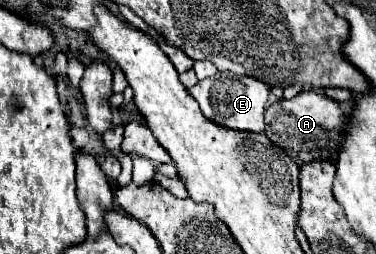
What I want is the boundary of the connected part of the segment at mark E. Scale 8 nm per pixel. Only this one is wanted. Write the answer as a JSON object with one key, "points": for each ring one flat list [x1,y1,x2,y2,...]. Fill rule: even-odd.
{"points":[[217,72,211,78,205,78,203,82,197,82,193,88,189,88,189,94,199,102,201,112,205,118,211,118,211,122,241,130,241,132,263,132,263,112,269,96,269,86,257,78,251,76,235,76,229,72]]}

